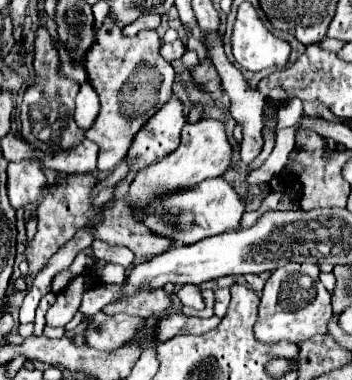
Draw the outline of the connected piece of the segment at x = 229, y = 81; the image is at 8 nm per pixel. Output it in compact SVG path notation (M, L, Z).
M210 40L210 54L218 66L218 72L222 74L224 80L224 92L230 98L230 116L236 120L236 124L242 128L242 144L240 144L240 156L244 164L250 164L262 150L262 140L260 140L260 128L262 128L262 110L266 104L266 98L262 98L262 94L258 94L256 90L246 90L246 80L242 76L242 72L238 68L234 68L230 64L230 60L226 60L224 48L222 48L222 40Z

